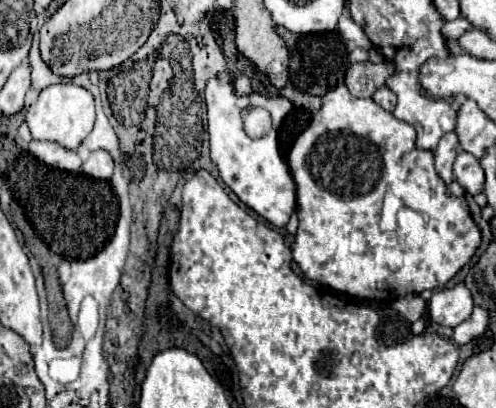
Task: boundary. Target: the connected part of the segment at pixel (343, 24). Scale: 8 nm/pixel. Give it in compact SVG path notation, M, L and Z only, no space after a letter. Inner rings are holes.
M345 2L344 9L341 15L341 20L339 20L339 32L343 34L345 40L351 40L355 42L359 48L365 48L365 50L371 50L371 40L365 36L363 28L355 24L355 20L351 18L349 12L349 4Z

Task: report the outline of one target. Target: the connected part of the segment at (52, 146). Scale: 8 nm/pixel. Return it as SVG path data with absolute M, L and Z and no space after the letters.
M31 140L27 144L27 150L41 160L47 166L59 168L59 170L67 170L67 172L77 172L81 168L81 160L75 152L55 144L55 142L39 142L39 140Z

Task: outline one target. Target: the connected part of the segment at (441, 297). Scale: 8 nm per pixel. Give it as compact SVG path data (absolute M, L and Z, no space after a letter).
M457 284L453 288L445 288L433 292L429 300L429 316L433 322L441 326L455 328L457 324L465 322L471 316L473 298L465 284Z

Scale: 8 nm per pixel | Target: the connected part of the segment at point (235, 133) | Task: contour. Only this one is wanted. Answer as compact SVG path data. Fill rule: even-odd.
M225 76L223 80L211 78L205 88L205 98L207 98L207 118L209 118L207 132L211 144L211 160L219 168L223 182L251 210L255 210L275 228L283 228L295 210L295 182L289 174L285 160L279 154L277 126L281 126L283 118L291 112L293 108L291 102L287 98L267 98L257 92L249 96L237 96L233 92L231 76ZM251 106L261 106L271 114L273 126L267 136L249 138L247 132L243 130L243 112Z

